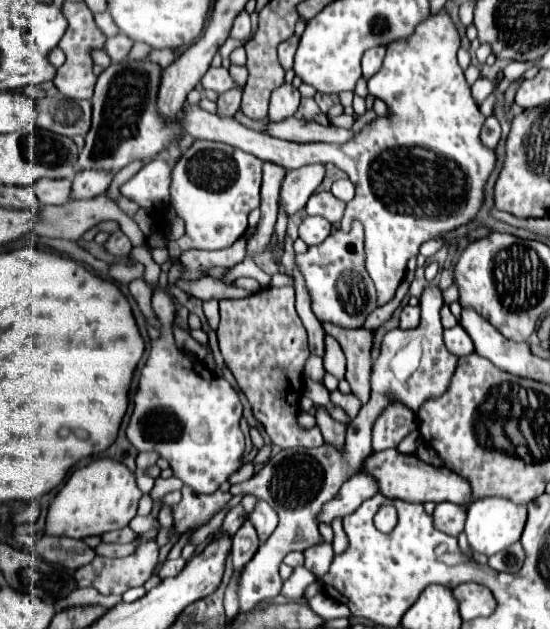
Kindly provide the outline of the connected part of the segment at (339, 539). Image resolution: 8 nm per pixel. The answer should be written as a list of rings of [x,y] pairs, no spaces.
[[[342,518],[335,519],[331,527],[334,532],[333,549],[335,549],[335,553],[343,553],[345,547],[349,547],[349,543],[347,543],[347,537],[343,531]]]

